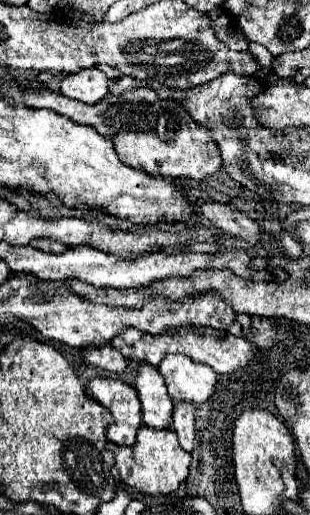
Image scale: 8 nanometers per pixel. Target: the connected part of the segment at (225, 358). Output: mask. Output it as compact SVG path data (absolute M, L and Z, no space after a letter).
M131 327L125 329L121 335L117 335L111 345L121 351L127 359L135 359L139 363L149 363L153 367L159 367L159 363L165 359L165 355L169 353L181 353L187 355L189 359L197 361L197 363L205 363L209 365L213 371L217 373L233 373L233 371L241 371L251 363L251 357L255 359L253 347L245 337L235 337L227 331L219 331L219 329L211 329L211 327L185 327L179 331L169 331L163 335L147 335L141 333L139 329Z

